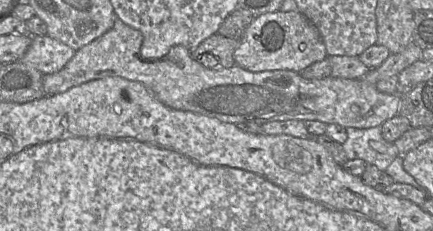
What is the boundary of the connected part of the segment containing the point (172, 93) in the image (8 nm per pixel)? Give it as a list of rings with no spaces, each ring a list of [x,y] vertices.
[[[116,16],[113,27],[91,43],[76,51],[72,59],[58,72],[43,75],[44,96],[63,93],[72,87],[105,77],[122,77],[145,85],[164,105],[183,111],[191,111],[216,118],[237,126],[247,122],[263,125],[271,121],[315,120],[325,124],[337,124],[344,128],[367,129],[381,126],[387,120],[398,115],[401,94],[386,94],[377,90],[376,85],[363,79],[343,79],[326,77],[309,80],[299,73],[289,70],[251,72],[238,65],[230,68],[206,68],[192,58],[191,51],[183,45],[173,46],[169,52],[157,60],[147,60],[141,56],[142,33],[125,24]]]

